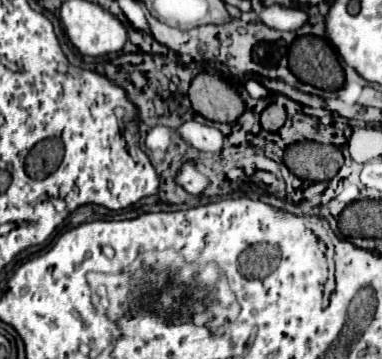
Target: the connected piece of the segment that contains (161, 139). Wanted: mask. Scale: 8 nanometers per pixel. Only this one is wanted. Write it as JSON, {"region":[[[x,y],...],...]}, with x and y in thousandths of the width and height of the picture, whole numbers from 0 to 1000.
{"region":[[[406,351],[385,384],[380,384],[380,401],[390,418],[437,418],[442,401],[453,390],[453,362],[442,351]]]}

